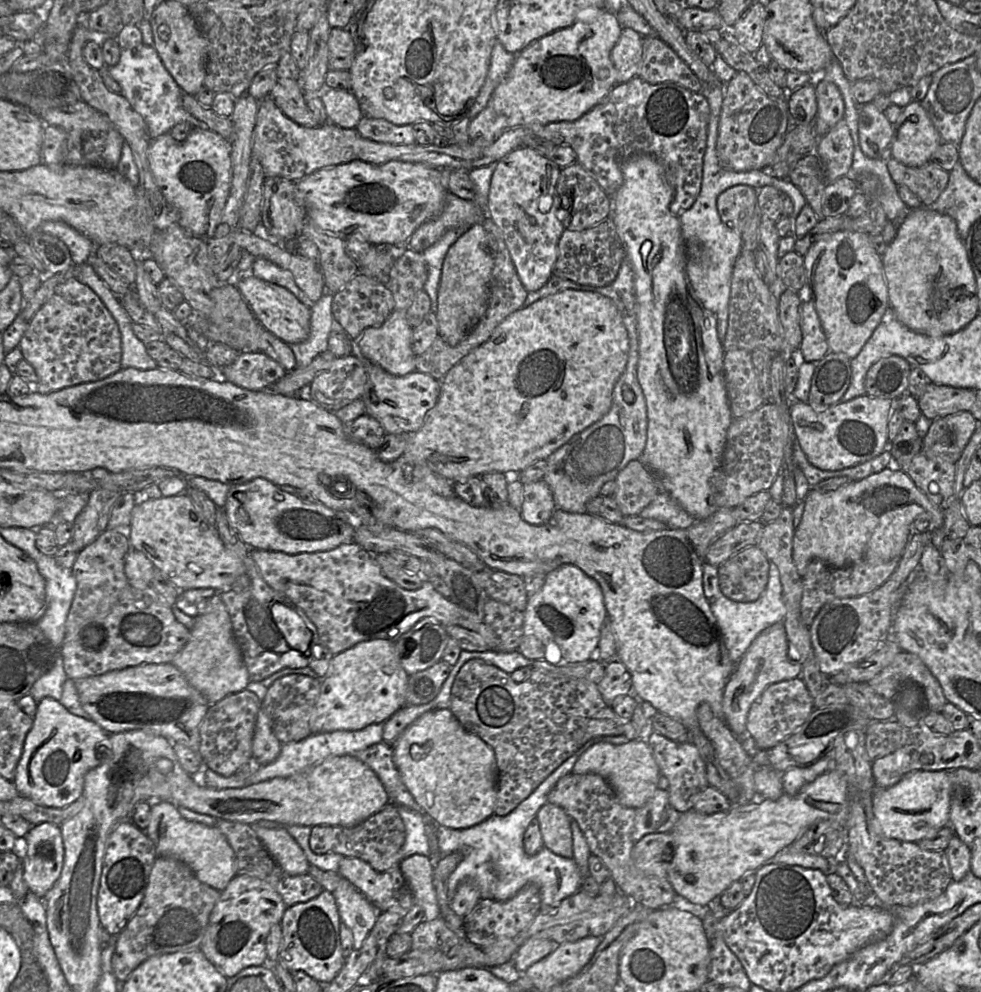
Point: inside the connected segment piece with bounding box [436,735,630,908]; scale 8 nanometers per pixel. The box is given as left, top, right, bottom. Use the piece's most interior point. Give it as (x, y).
(494, 859)

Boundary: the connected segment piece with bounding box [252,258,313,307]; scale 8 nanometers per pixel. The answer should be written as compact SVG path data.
M256 258L252 267L252 274L259 279L288 289L303 304L309 307L313 305L313 302L297 286L293 274L289 270L283 269L267 259Z

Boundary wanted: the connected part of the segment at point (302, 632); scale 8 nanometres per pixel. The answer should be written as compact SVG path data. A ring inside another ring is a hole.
M276 603L272 606L272 616L290 647L299 651L308 649L312 637L311 631L294 609Z

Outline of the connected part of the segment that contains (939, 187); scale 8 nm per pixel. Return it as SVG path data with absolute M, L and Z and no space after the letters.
M891 157L887 168L896 185L907 186L925 207L936 202L949 181L949 172L932 161L920 167L909 167Z

